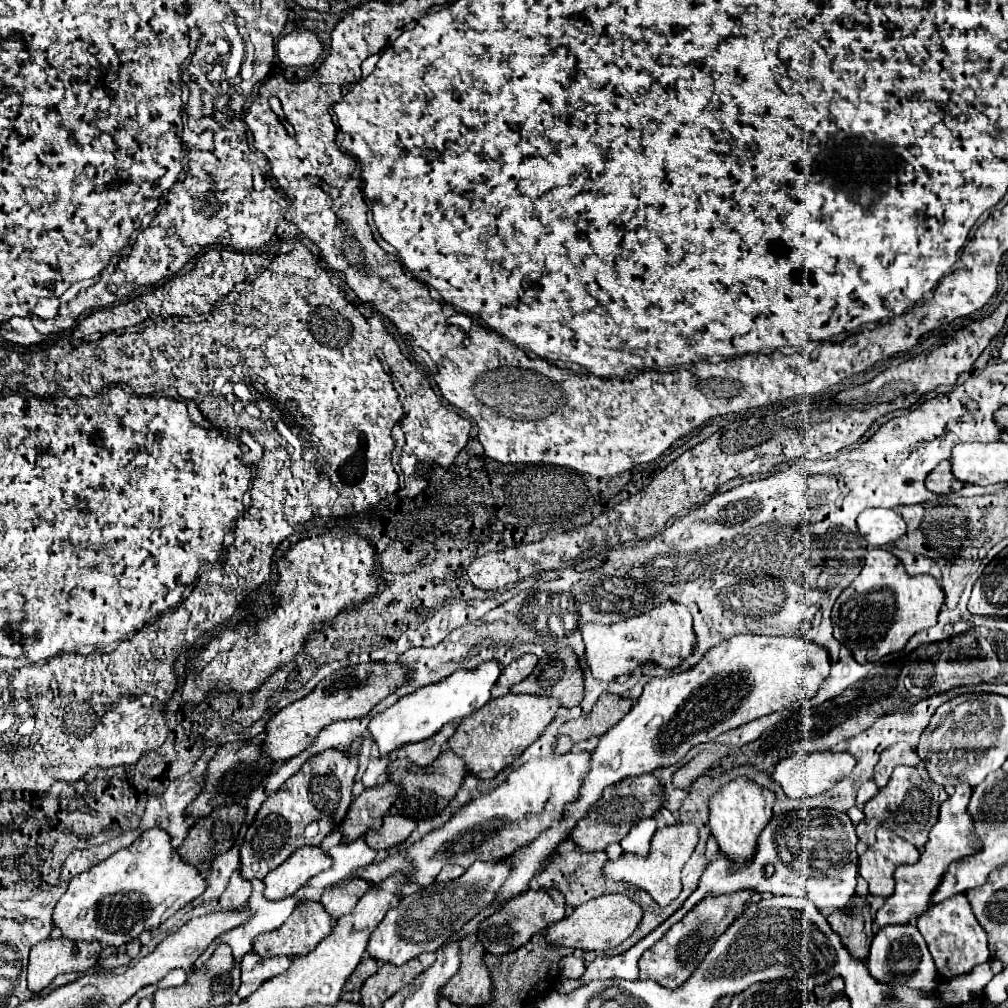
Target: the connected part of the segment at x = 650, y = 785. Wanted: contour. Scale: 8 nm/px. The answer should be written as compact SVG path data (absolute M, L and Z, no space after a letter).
M642 774L638 778L626 778L604 790L602 798L590 808L588 816L578 822L572 832L572 842L584 852L606 850L608 844L620 842L638 820L652 818L664 806L664 786L654 774Z

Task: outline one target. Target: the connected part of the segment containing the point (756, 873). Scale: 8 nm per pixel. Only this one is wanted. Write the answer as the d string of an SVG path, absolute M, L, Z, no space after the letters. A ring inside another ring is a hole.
M800 810L800 812L788 812L778 818L772 818L770 824L762 830L758 838L758 850L752 860L752 864L744 870L730 872L730 864L724 856L716 856L702 872L698 890L692 892L692 896L684 902L684 906L670 916L664 924L660 924L654 932L650 932L646 938L642 938L638 944L634 944L628 952L612 956L612 958L596 958L592 964L588 964L582 982L588 984L592 980L606 980L606 978L624 978L624 980L638 980L638 958L642 952L652 948L662 934L666 934L676 920L682 920L690 908L700 904L706 896L722 896L738 890L752 890L752 892L770 892L774 896L802 896L808 898L818 906L822 912L852 912L852 898L856 894L856 878L858 878L858 854L856 854L856 830L848 814L836 812L836 810ZM772 864L774 874L766 876L764 866Z

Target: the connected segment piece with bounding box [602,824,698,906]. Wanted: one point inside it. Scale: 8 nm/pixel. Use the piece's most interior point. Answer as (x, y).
(658, 873)

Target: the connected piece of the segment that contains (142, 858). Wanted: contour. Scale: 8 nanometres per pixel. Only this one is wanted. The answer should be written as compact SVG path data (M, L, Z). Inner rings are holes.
M150 828L132 846L118 850L108 860L72 878L66 894L54 908L54 926L60 928L62 936L70 940L86 940L86 942L98 940L102 946L122 946L138 938L144 930L158 928L180 908L202 896L204 890L206 890L206 880L194 866L186 864L178 856L178 850L170 842L170 834L162 828Z

